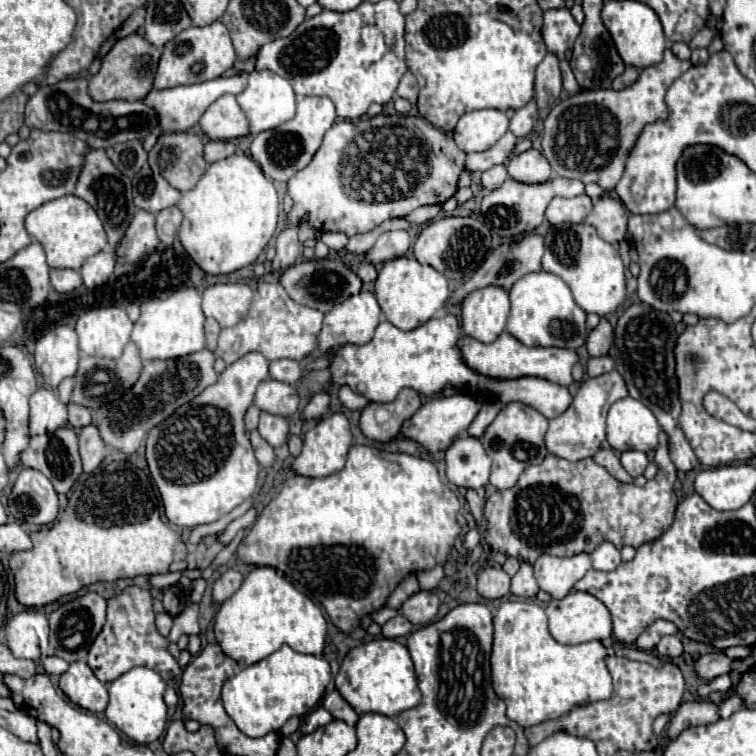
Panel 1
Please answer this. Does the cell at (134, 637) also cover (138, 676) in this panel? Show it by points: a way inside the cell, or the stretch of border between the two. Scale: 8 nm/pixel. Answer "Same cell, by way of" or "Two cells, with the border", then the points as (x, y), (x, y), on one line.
Two cells, with the border (106, 684), (115, 681), (115, 679), (124, 675), (133, 667), (140, 666), (152, 669), (169, 683)

